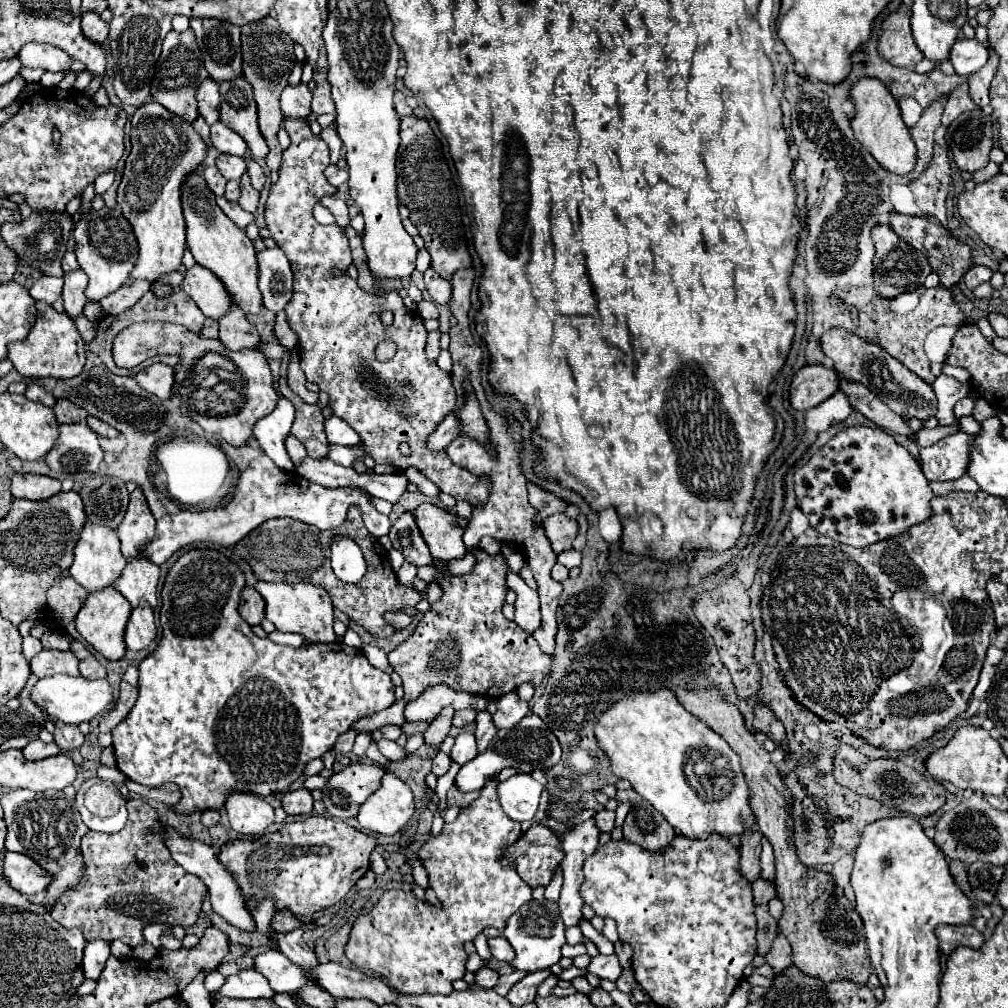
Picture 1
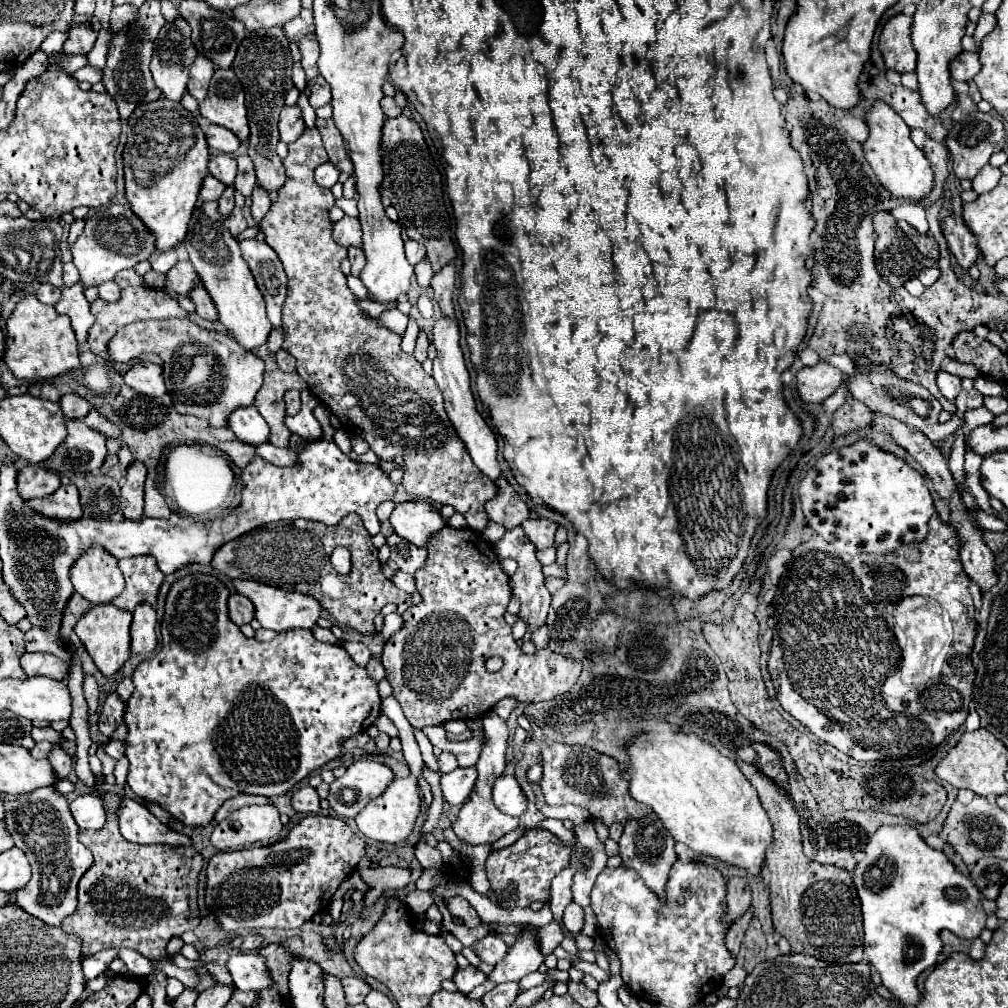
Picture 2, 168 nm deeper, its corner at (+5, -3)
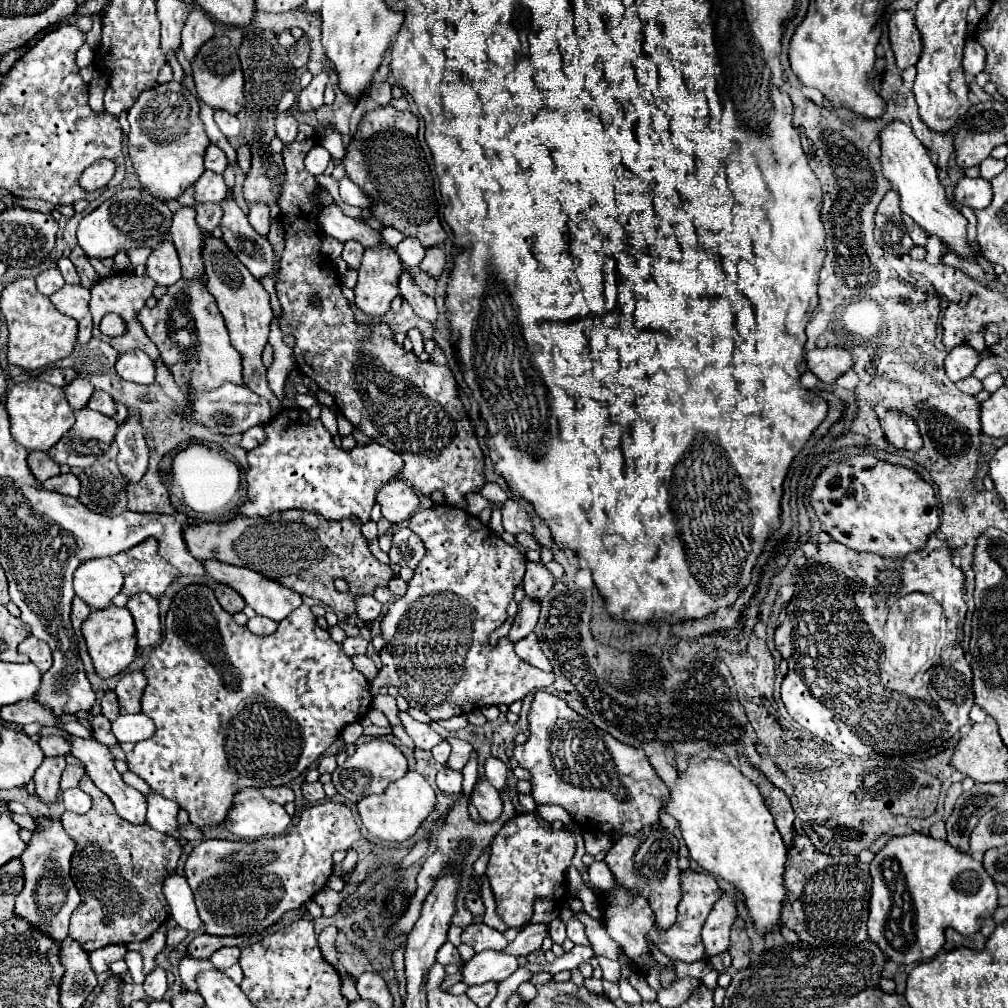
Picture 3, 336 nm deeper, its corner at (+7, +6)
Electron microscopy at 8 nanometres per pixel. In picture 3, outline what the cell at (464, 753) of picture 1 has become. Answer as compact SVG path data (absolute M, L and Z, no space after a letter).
M440 742L438 746L432 748L432 756L434 756L436 762L446 764L448 762L448 756L450 756L450 744L448 742Z

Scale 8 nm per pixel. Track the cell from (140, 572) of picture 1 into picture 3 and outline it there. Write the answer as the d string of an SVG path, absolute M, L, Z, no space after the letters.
M148 538L142 544L120 552L112 558L122 574L124 574L124 586L114 598L114 605L125 607L130 596L134 596L136 592L148 592L150 596L158 598L170 582L174 582L180 572L164 562L164 558L158 556L156 552L156 540Z

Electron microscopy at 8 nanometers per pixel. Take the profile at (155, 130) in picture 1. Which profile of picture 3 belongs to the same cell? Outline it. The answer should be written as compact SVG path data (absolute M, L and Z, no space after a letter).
M178 82L160 84L138 96L128 112L128 154L138 174L140 186L156 200L168 204L178 200L186 188L194 186L204 174L204 152L208 136L198 118L198 102L190 90Z

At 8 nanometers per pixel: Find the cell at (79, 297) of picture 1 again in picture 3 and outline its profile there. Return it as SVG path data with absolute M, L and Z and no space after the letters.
M64 284L62 290L58 290L56 294L50 296L52 304L78 320L78 342L80 344L86 344L90 338L92 338L92 314L90 314L90 308L88 308L88 302L90 302L90 290L80 286L80 284Z

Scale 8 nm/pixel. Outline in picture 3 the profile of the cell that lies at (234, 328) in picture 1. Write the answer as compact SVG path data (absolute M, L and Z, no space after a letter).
M180 208L170 226L172 244L178 250L182 264L182 278L186 280L204 280L204 264L202 264L202 232L194 222L194 208Z

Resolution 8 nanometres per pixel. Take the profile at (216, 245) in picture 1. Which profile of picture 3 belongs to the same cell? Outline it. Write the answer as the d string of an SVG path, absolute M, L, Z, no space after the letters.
M204 234L202 260L204 260L204 268L206 268L206 288L216 298L218 310L222 312L224 322L228 326L232 346L242 354L244 384L252 392L256 392L258 396L268 400L272 414L276 418L282 410L282 402L272 394L268 380L266 380L266 366L262 364L262 350L264 350L264 344L268 342L268 328L270 328L270 320L274 316L272 306L270 306L270 296L262 288L262 284L248 272L248 268L244 268L244 264L240 264L240 260L236 260L236 256L230 252L228 244L222 238Z

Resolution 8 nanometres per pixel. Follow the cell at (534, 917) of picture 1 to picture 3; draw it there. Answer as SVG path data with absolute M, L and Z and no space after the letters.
M488 950L478 952L472 960L466 962L466 968L462 970L466 984L484 984L488 980L504 980L518 968L518 960L512 954Z

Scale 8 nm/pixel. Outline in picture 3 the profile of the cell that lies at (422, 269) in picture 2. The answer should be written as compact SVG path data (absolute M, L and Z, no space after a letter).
M406 238L400 246L396 246L396 252L398 252L398 256L402 258L402 262L404 262L406 266L416 268L416 266L422 262L426 250L422 248L422 244L420 244L416 238Z

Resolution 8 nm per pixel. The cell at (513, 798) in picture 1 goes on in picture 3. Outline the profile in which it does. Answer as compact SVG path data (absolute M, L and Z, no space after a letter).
M488 758L484 764L484 776L486 780L496 788L496 790L504 790L506 786L506 778L508 778L508 768L504 762L500 762L498 758Z

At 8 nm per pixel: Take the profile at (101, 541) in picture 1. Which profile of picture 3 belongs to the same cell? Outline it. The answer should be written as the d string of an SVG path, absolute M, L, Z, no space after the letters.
M92 558L74 572L74 590L90 608L108 608L124 584L122 572L112 558Z

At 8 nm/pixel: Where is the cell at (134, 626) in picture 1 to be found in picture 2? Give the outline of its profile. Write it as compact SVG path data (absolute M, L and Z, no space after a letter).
M140 603L134 609L132 621L132 651L146 655L152 653L158 645L156 637L156 611L150 603Z

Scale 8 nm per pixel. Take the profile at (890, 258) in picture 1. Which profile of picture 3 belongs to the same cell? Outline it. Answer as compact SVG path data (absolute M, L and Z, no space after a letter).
M890 190L878 210L876 210L876 230L874 230L874 238L878 242L878 246L886 252L892 252L894 256L902 258L904 254L908 254L914 248L912 238L908 236L906 224L902 220L902 212L900 212L900 198L894 190Z

